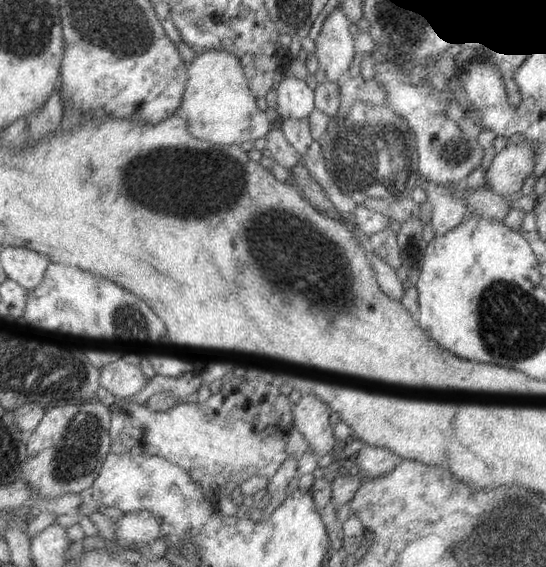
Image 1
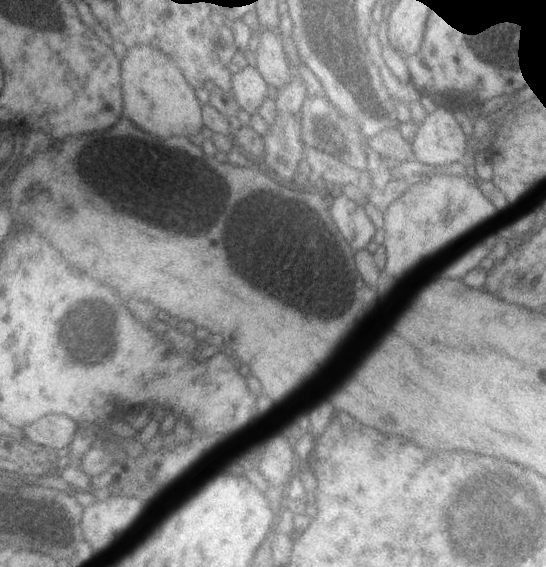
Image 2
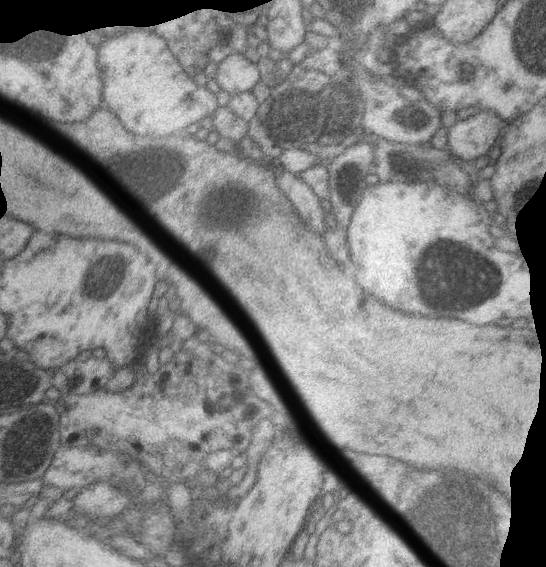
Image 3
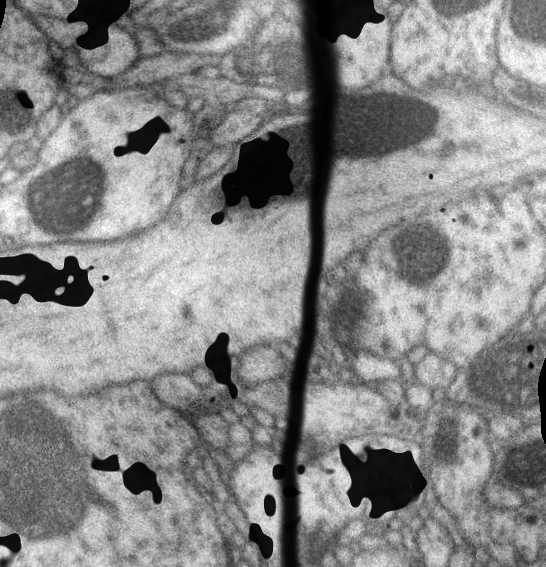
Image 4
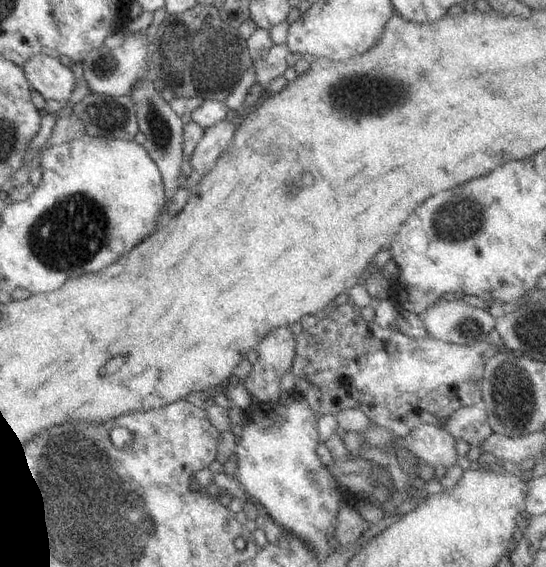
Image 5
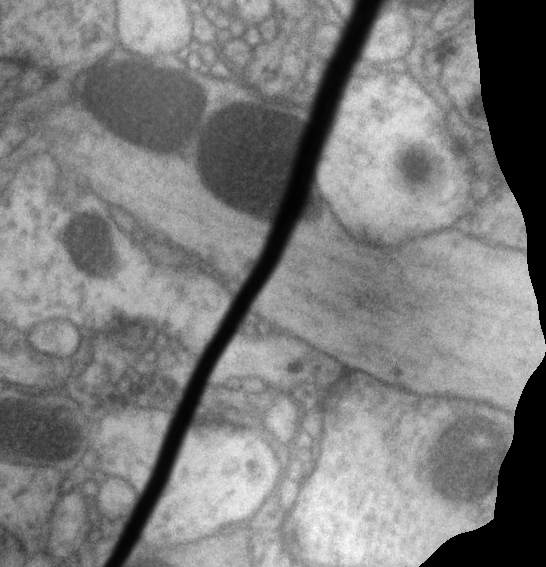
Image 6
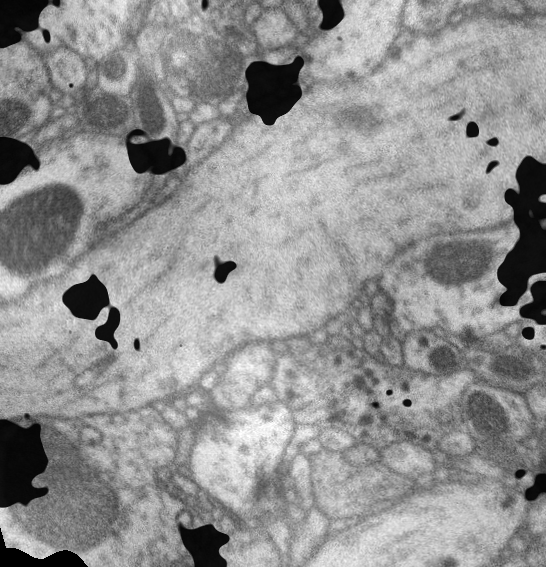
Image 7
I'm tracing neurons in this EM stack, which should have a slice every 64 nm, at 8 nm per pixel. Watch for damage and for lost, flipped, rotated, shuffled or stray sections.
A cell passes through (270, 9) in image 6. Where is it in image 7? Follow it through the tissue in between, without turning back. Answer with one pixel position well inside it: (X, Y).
(273, 30)

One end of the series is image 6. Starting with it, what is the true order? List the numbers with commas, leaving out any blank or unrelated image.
6, 2, 4, 1, 3, 5, 7

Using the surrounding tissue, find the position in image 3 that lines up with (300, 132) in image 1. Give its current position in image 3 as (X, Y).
(244, 103)

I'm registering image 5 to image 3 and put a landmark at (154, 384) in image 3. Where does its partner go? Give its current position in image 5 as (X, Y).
(384, 340)

